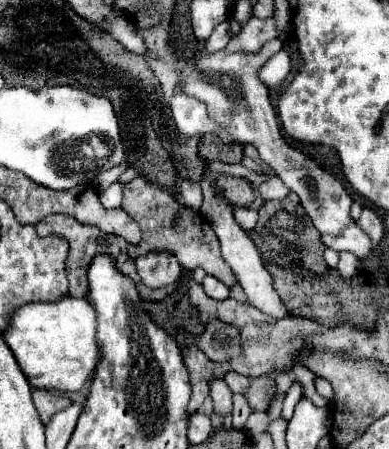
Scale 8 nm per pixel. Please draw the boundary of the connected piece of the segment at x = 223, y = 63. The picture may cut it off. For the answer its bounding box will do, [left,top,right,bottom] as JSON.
[183,37,355,237]

